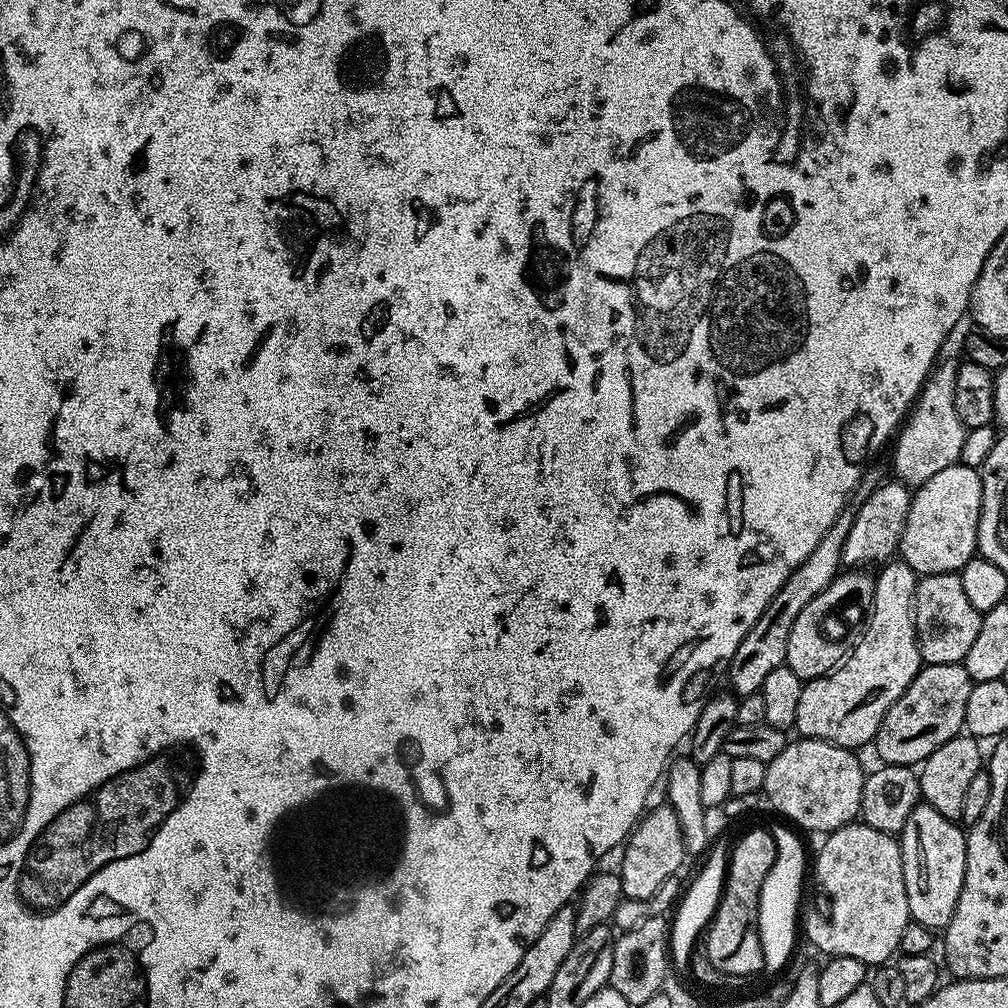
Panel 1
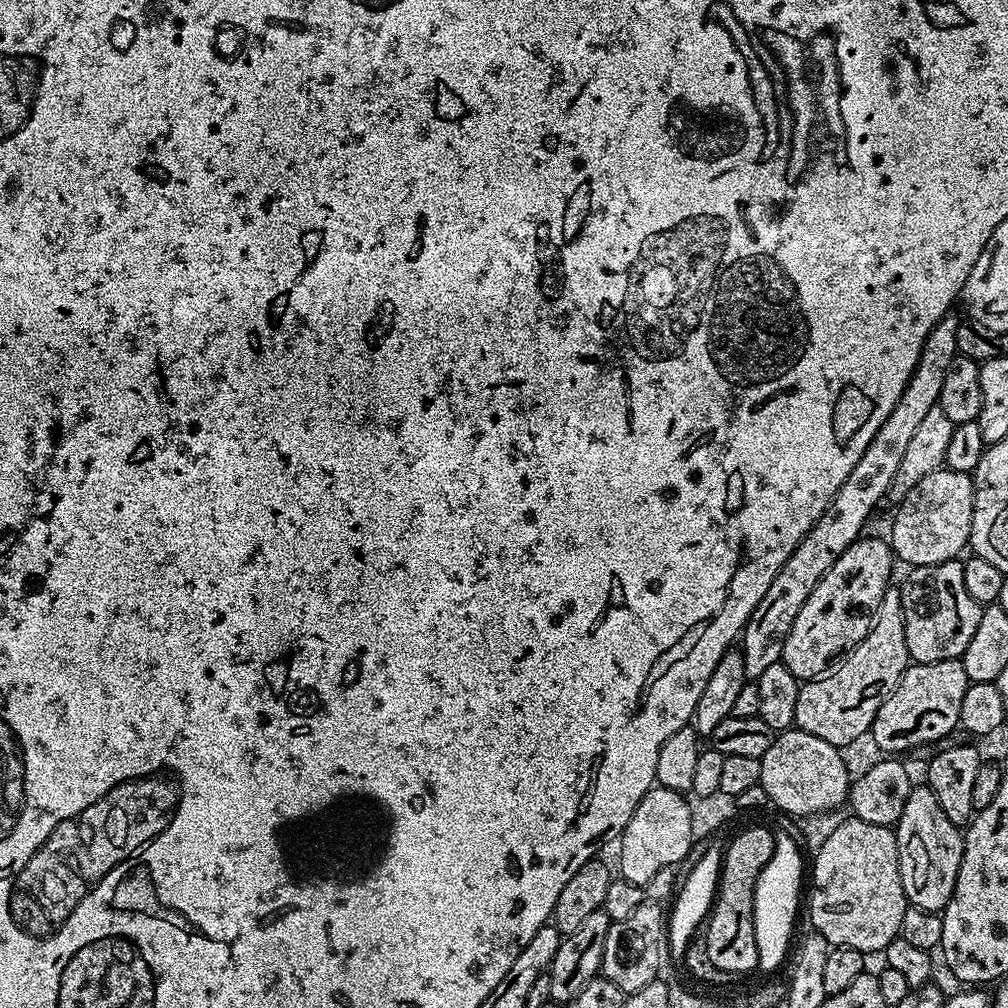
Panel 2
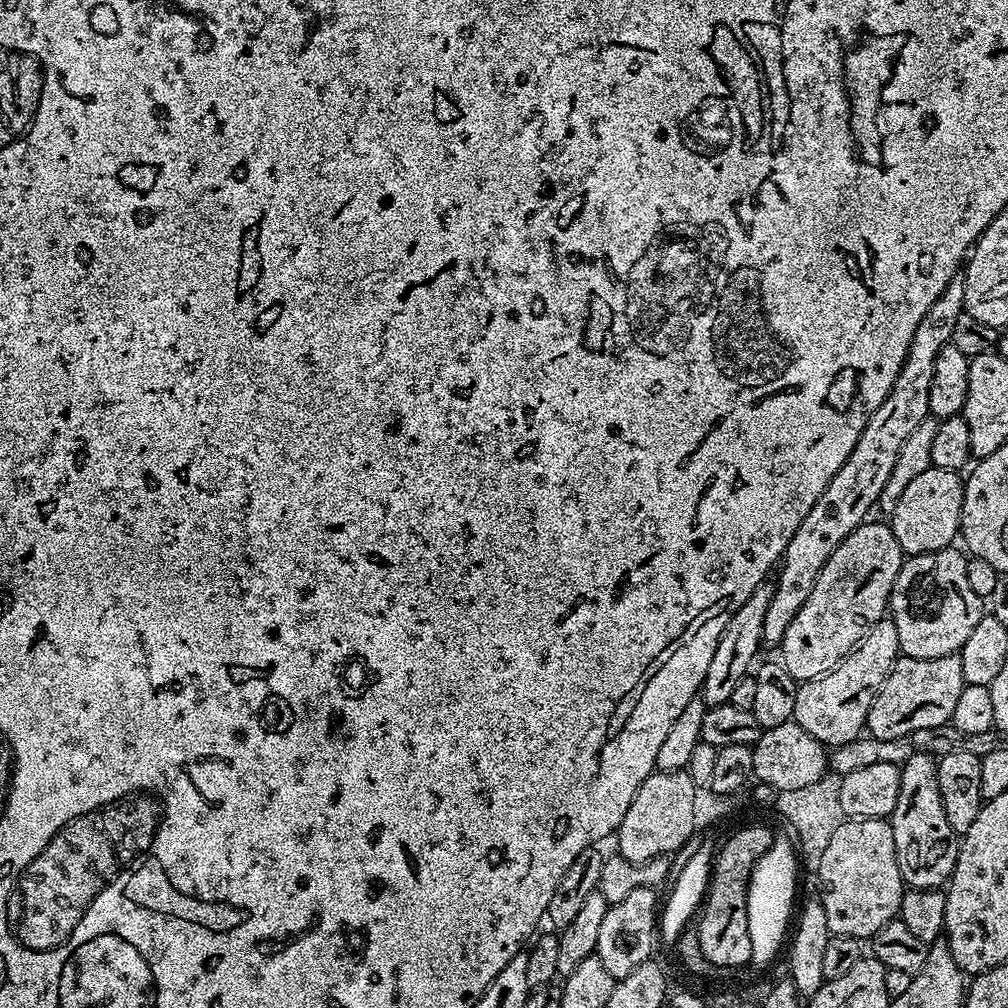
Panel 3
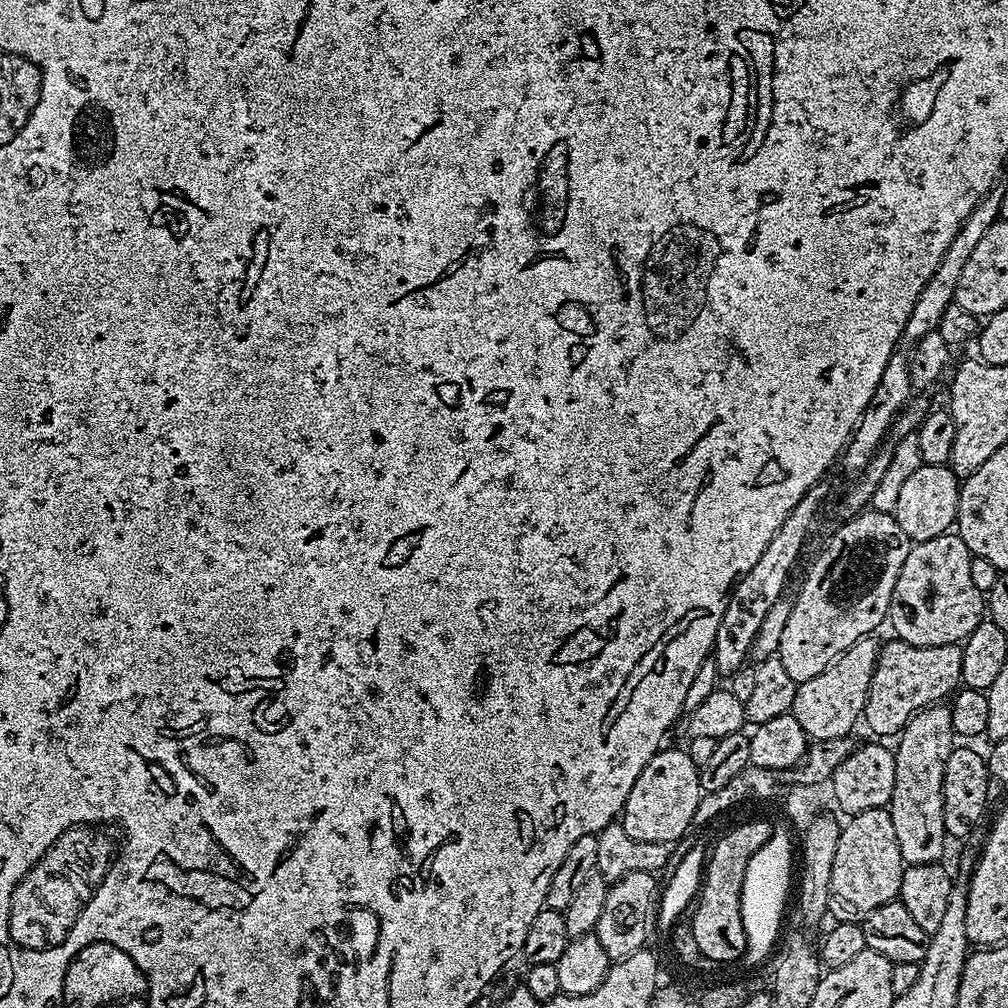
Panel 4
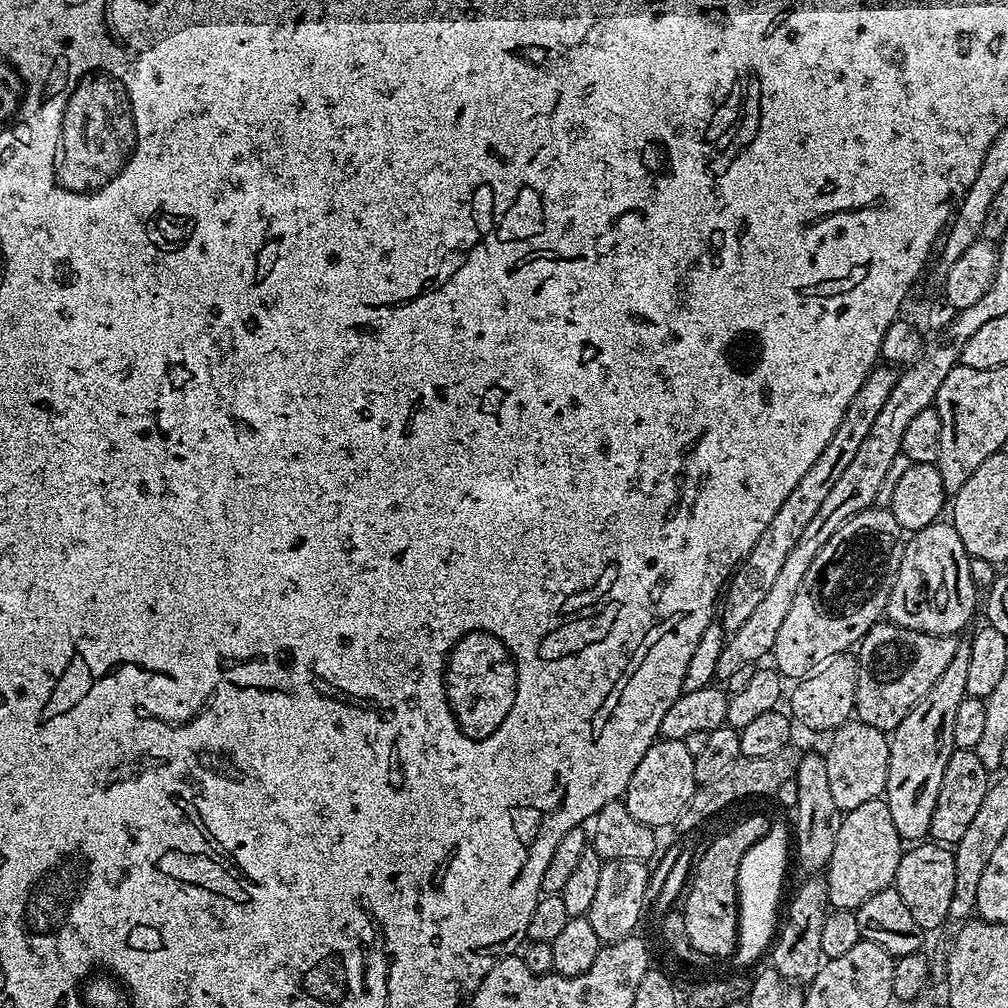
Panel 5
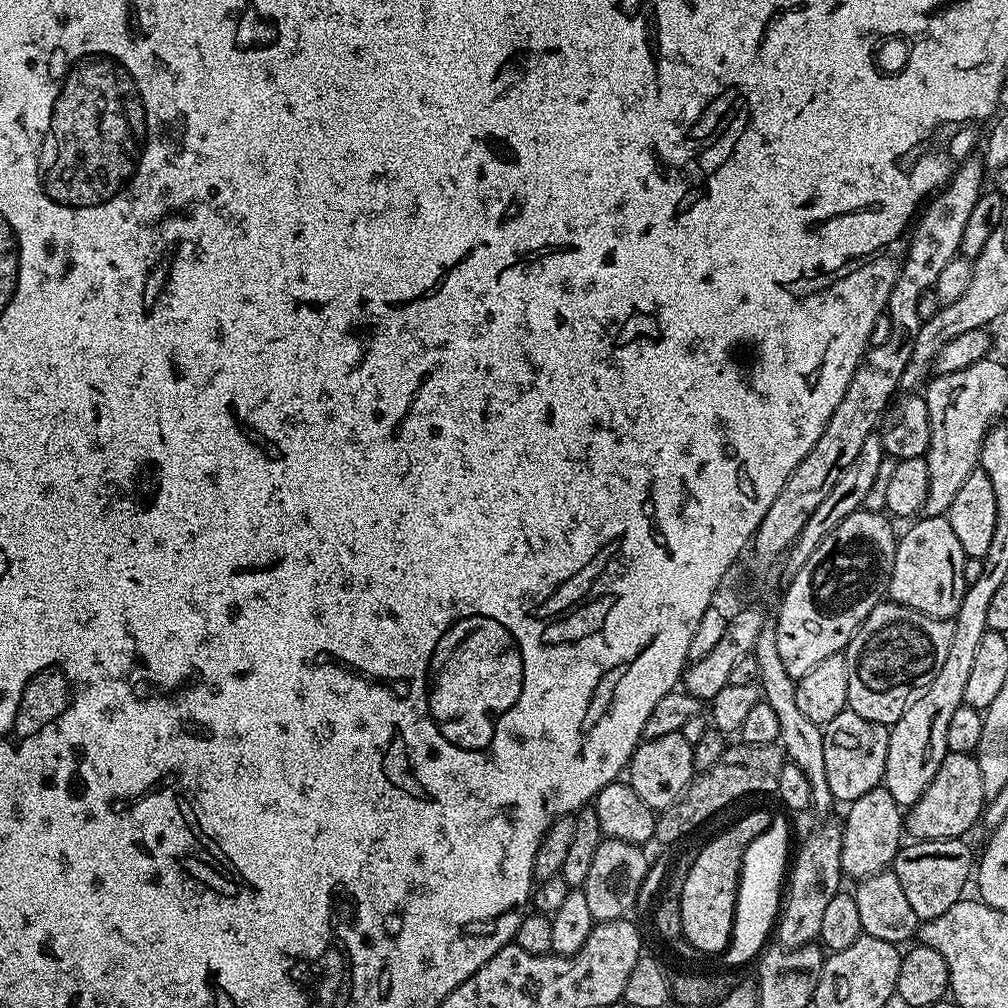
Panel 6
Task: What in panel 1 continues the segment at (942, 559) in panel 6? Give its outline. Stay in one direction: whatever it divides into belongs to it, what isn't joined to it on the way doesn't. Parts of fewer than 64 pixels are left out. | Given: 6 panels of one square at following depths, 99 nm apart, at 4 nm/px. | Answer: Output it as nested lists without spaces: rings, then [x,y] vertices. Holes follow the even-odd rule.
[[[955,572],[925,576],[916,585],[916,638],[920,645],[920,659],[924,664],[959,664],[978,638],[982,613],[966,598],[962,582]]]

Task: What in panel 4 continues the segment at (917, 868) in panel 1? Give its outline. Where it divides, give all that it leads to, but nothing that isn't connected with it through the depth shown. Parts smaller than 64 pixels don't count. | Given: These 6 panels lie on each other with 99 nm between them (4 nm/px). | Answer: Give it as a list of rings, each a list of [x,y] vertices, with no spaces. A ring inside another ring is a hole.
[[[937,702],[914,713],[908,719],[907,726],[898,733],[896,742],[894,794],[890,811],[894,834],[898,834],[898,850],[902,850],[905,865],[934,864],[941,859],[946,841],[942,778],[946,770],[946,758],[950,758],[954,747],[951,707],[947,703]]]

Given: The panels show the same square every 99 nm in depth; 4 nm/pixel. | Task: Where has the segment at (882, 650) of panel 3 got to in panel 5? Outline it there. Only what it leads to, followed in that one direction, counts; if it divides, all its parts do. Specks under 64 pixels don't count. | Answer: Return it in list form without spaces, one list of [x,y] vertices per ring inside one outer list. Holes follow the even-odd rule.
[[[851,651],[840,652],[830,658],[815,672],[795,681],[792,692],[791,715],[797,725],[805,724],[812,732],[831,734],[849,720],[856,710],[856,691],[858,690],[858,666],[856,656]]]

